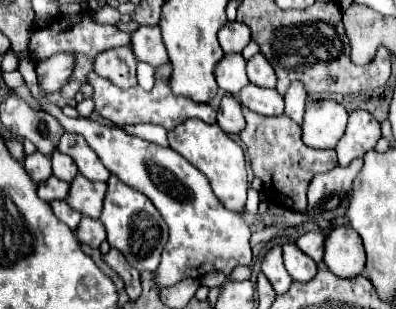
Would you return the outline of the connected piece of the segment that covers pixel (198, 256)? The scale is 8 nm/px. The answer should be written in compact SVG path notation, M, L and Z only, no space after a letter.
M28 57L19 59L18 70L22 74L33 97L48 113L55 115L59 119L59 123L65 127L65 131L83 135L85 141L89 143L89 147L101 159L101 163L113 175L117 175L125 185L141 191L143 195L147 195L151 199L151 203L157 207L157 211L161 213L161 217L165 219L165 223L169 227L169 241L167 241L167 245L163 249L161 263L159 263L159 267L155 271L155 277L153 277L153 283L155 283L157 289L171 287L171 285L175 285L177 281L181 281L185 277L201 277L201 275L205 275L209 271L221 271L221 273L225 273L229 277L231 271L237 265L251 265L253 253L251 253L251 227L249 227L249 223L245 221L245 217L241 213L235 213L235 211L229 211L229 209L223 207L223 203L211 191L209 179L199 169L195 169L185 157L177 155L177 151L173 151L169 147L161 147L161 145L143 141L143 139L139 139L135 135L129 135L121 127L107 127L107 125L103 125L99 121L93 121L89 117L65 117L63 111L57 105L49 102L41 94L42 91L39 87L35 65Z

